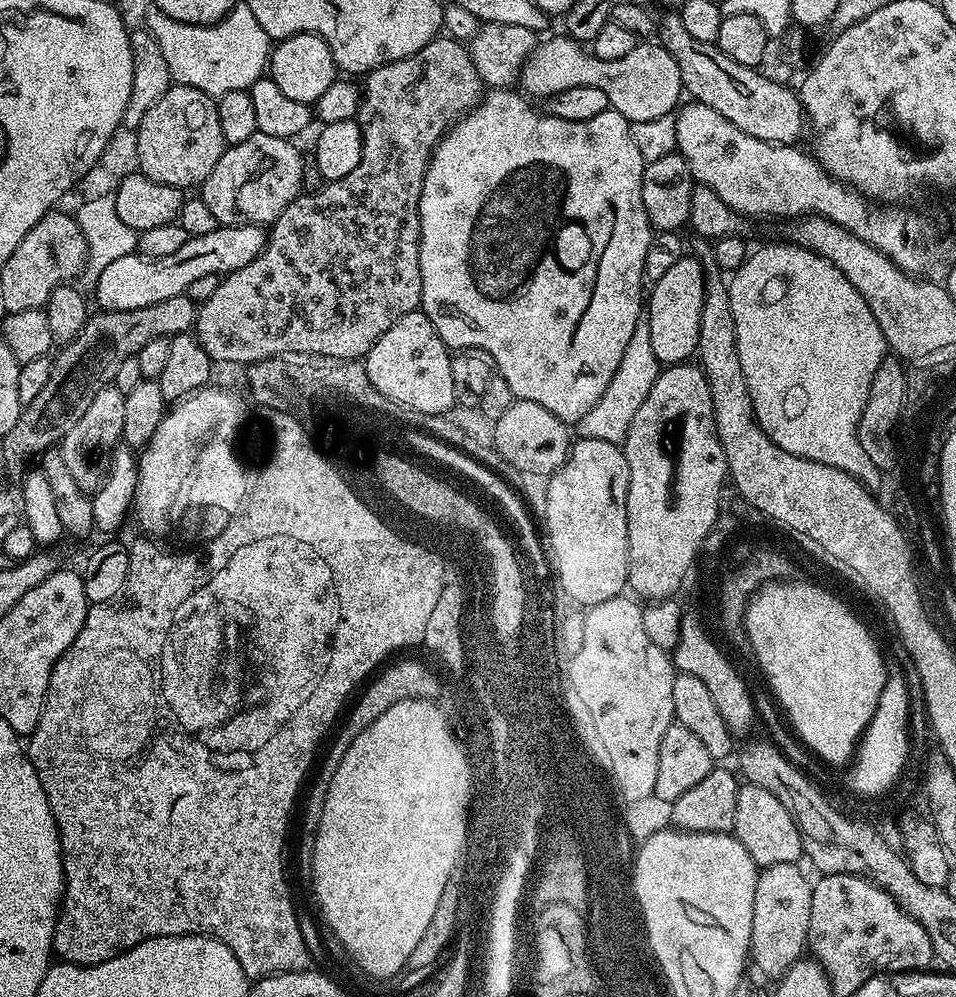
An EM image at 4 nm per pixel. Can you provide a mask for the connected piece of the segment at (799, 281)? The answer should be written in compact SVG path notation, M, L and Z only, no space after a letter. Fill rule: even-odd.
M794 242L787 243L768 244L765 248L758 249L757 252L755 249L745 260L744 265L736 272L731 273L730 279L727 281L730 306L734 309L738 358L742 358L742 374L746 374L746 386L750 390L756 420L765 434L775 444L782 446L782 450L786 450L790 454L798 454L798 458L810 458L814 462L834 466L860 481L865 488L876 490L876 487L880 488L882 484L879 470L875 468L874 462L870 462L866 450L862 450L862 442L858 442L858 422L862 418L862 410L866 406L866 398L870 394L870 382L874 382L874 374L877 373L878 366L882 366L889 346L884 340L884 335L874 314L870 314L870 306L866 306L866 298L862 298L862 294L858 294L858 290L854 290L854 286L850 284L850 278L846 278L846 274L842 274L842 270L838 270L838 266L834 266L826 258L805 248L800 248Z

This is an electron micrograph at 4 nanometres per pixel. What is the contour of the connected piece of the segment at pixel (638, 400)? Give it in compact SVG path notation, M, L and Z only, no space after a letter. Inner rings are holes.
M646 316L641 317L640 321L634 326L634 334L630 334L630 346L622 354L622 362L618 362L618 370L614 370L614 378L610 378L610 386L602 393L602 398L586 410L586 414L581 420L575 421L574 428L578 433L579 439L597 440L598 442L610 442L611 444L623 445L626 434L634 422L634 414L638 414L638 409L642 407L642 402L646 402L646 396L650 388L657 380L662 368L657 356L654 354L654 348L650 345L650 324Z

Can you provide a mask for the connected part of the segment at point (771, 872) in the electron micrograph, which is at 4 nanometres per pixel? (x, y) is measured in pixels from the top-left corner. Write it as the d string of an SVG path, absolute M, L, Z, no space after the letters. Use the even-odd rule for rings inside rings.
M782 862L759 869L754 890L754 922L750 960L772 978L783 976L795 960L805 955L810 930L810 902L813 881L799 863Z

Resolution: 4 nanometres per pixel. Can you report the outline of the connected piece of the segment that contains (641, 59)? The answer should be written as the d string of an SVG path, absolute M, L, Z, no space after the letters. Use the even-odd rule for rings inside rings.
M566 34L559 35L548 39L546 42L541 41L521 68L521 87L523 84L537 98L553 96L555 93L561 93L562 90L572 89L574 86L595 86L606 94L609 107L622 114L632 125L671 115L679 105L678 100L684 92L681 71L678 69L678 62L675 62L674 56L662 44L640 42L630 50L630 53L626 54L625 58L600 59L593 56L579 41Z

